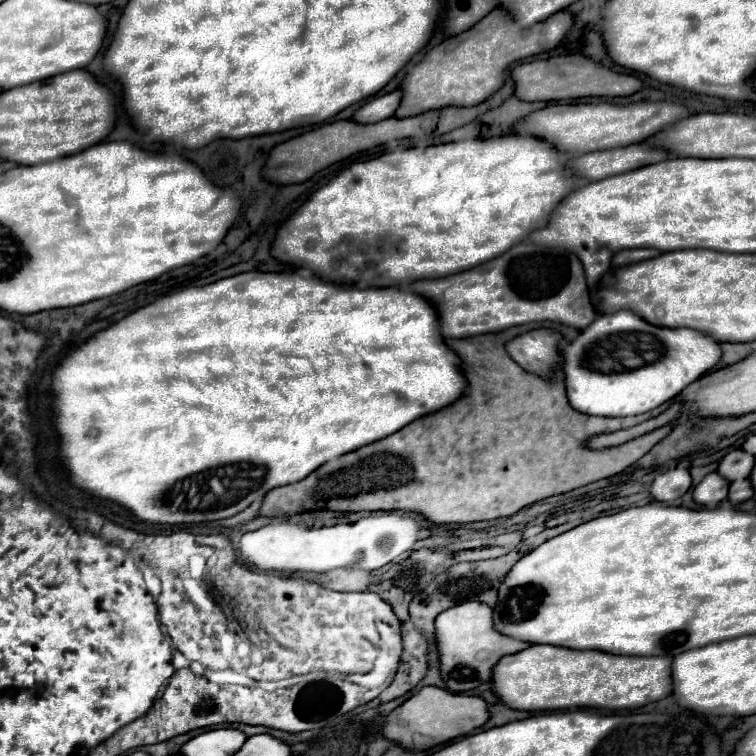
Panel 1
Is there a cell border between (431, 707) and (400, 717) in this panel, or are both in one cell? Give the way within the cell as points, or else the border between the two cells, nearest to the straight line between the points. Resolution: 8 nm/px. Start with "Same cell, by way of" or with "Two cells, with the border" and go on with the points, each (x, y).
Same cell, by way of (415, 715)

